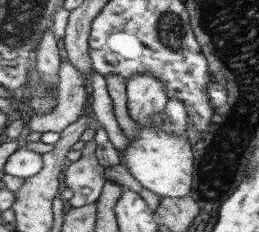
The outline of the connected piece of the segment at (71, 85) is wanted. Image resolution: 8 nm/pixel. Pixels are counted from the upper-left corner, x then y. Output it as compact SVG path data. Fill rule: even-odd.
M63 55L58 65L57 77L55 107L47 114L31 116L25 124L25 127L30 131L60 133L61 130L77 121L84 114L86 89L82 75Z

